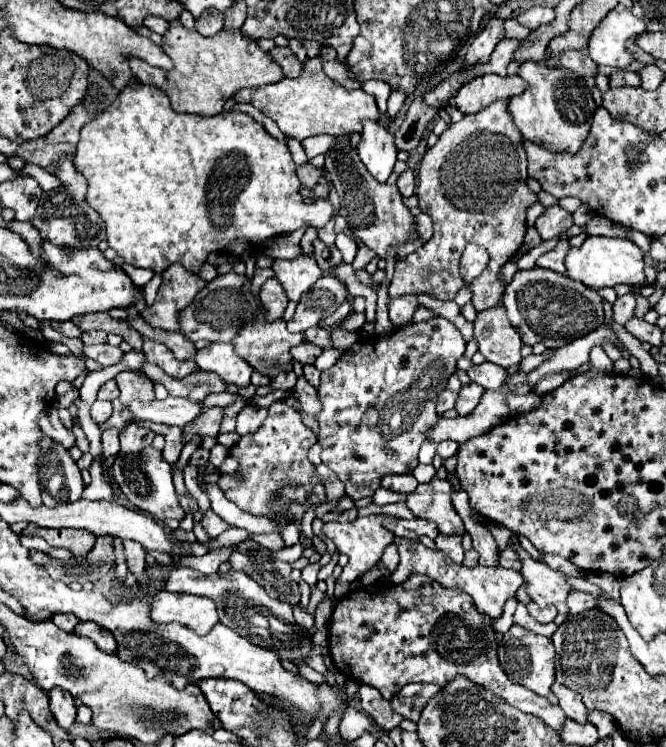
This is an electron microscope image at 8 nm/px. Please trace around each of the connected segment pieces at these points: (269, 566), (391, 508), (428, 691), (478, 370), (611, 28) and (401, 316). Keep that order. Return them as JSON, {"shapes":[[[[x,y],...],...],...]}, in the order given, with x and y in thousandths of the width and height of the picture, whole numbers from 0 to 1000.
{"shapes":[[[[365,724],[356,730],[344,754],[347,762],[368,764],[377,775],[392,780],[392,786],[398,786],[410,802],[422,802],[437,810],[449,807],[452,791],[449,786],[437,786],[437,759],[416,751],[401,732],[383,724]]],[[[608,671],[584,673],[584,676],[554,676],[539,681],[539,689],[590,689],[602,695],[623,695],[623,689],[608,679]]],[[[614,914],[608,917],[590,936],[587,936],[587,946],[593,954],[599,954],[608,963],[617,963],[626,968],[635,946],[641,944],[641,938],[656,930],[662,925],[662,920],[656,917],[644,917],[644,914]]],[[[728,483],[722,489],[710,489],[701,497],[701,502],[707,505],[710,513],[722,515],[725,521],[746,521],[761,507],[761,497],[746,491],[746,489],[740,489],[740,486],[734,486],[734,483]]],[[[920,12],[887,44],[884,50],[884,74],[896,87],[914,87],[938,92],[950,74],[941,71],[938,55],[944,50],[962,47],[968,41],[968,28],[956,25],[944,12]]],[[[605,395],[602,400],[590,400],[584,403],[584,424],[587,432],[602,440],[620,432],[620,422],[629,414],[629,403],[626,395]]]]}

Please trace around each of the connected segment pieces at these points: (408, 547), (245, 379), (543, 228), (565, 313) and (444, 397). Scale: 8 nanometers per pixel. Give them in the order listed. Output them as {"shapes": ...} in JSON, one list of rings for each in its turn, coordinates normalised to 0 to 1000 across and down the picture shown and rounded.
{"shapes":[[[[593,722],[596,732],[599,732],[599,743],[602,743],[602,751],[599,751],[599,759],[590,764],[590,770],[584,772],[584,778],[593,783],[611,778],[617,770],[623,767],[632,767],[632,770],[641,770],[647,772],[650,778],[662,780],[665,786],[683,786],[701,797],[707,797],[713,813],[719,821],[737,826],[737,829],[749,829],[755,823],[755,810],[761,802],[770,802],[776,788],[785,783],[785,772],[770,764],[770,762],[758,762],[758,759],[725,759],[725,756],[716,756],[710,762],[698,759],[698,756],[683,756],[668,740],[662,738],[650,738],[650,735],[641,735],[635,732],[626,722]]],[[[317,459],[314,465],[299,467],[290,483],[302,497],[326,499],[332,507],[356,518],[371,518],[380,499],[380,491],[350,470],[347,459]]],[[[839,274],[821,277],[818,285],[803,296],[803,307],[809,309],[809,315],[815,320],[830,320],[830,317],[842,315],[848,307],[854,307],[857,301],[860,301],[857,285],[851,285]]],[[[812,357],[779,363],[773,373],[761,382],[755,406],[761,414],[761,424],[773,440],[782,440],[782,424],[785,424],[785,446],[782,446],[785,459],[803,462],[815,456],[818,465],[824,467],[845,465],[860,454],[887,446],[890,440],[902,438],[908,427],[905,400],[896,395],[896,390],[848,368]]],[[[662,523],[659,529],[659,537],[656,537],[656,553],[665,556],[668,550],[680,548],[683,545],[683,537],[686,537],[686,526],[677,526],[677,523]]]]}

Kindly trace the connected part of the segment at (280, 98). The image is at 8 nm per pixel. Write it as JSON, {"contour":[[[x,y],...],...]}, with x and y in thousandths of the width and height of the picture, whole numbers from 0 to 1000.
{"contour":[[[470,76],[455,84],[452,100],[443,106],[425,103],[422,108],[383,119],[362,119],[353,124],[353,138],[377,138],[401,157],[407,157],[416,170],[446,189],[473,183],[482,178],[491,181],[527,181],[542,175],[542,159],[569,159],[569,146],[563,130],[545,119],[518,119],[497,108],[482,90],[482,79]]]}

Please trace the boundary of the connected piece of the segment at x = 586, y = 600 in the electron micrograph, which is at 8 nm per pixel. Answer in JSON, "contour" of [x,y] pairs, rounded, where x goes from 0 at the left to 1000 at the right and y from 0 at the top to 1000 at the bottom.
{"contour":[[[857,791],[851,810],[857,815],[860,823],[881,818],[881,815],[893,815],[896,813],[896,799],[890,799],[887,794],[875,794],[875,791]]]}

